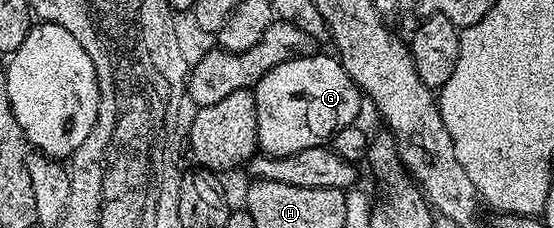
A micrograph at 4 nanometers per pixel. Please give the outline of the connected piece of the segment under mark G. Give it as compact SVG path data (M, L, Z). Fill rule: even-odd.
M323 51L316 52L313 57L298 57L285 63L277 63L273 71L269 71L254 87L257 113L258 148L272 157L293 155L297 151L305 151L309 147L327 145L337 131L356 124L359 117L359 100L361 94L354 79L345 71L338 56L326 57Z

